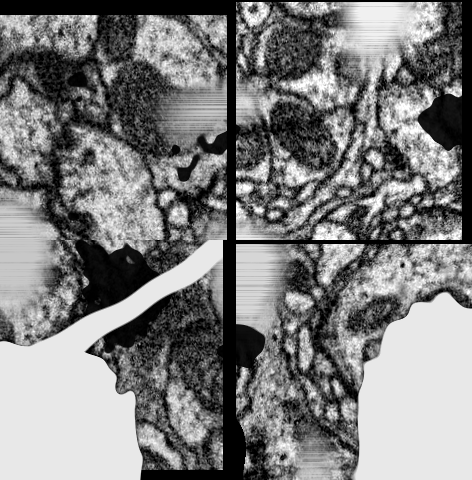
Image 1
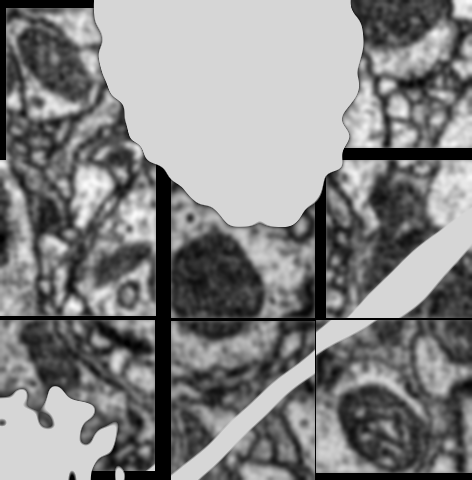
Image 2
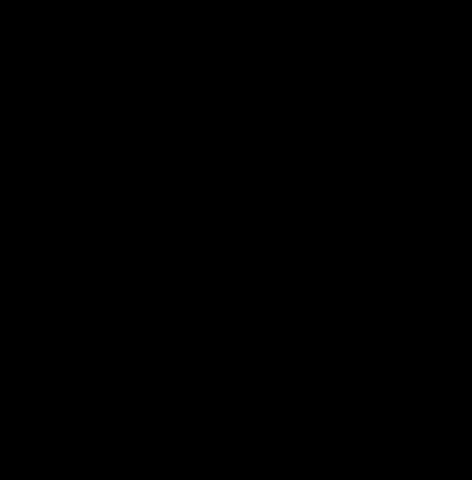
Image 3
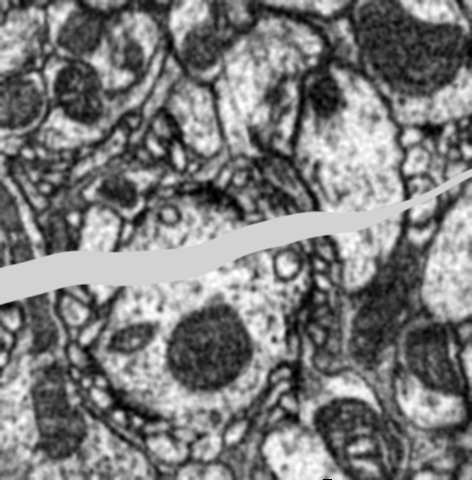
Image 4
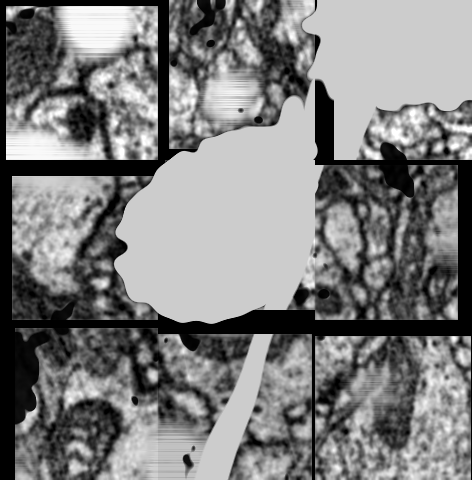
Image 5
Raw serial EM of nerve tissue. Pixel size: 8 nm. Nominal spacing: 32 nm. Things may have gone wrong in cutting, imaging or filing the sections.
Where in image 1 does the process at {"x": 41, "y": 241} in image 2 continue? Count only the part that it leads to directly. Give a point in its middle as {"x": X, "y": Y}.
{"x": 297, "y": 301}

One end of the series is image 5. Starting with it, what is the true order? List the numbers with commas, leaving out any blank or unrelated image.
5, 4, 2, 1

